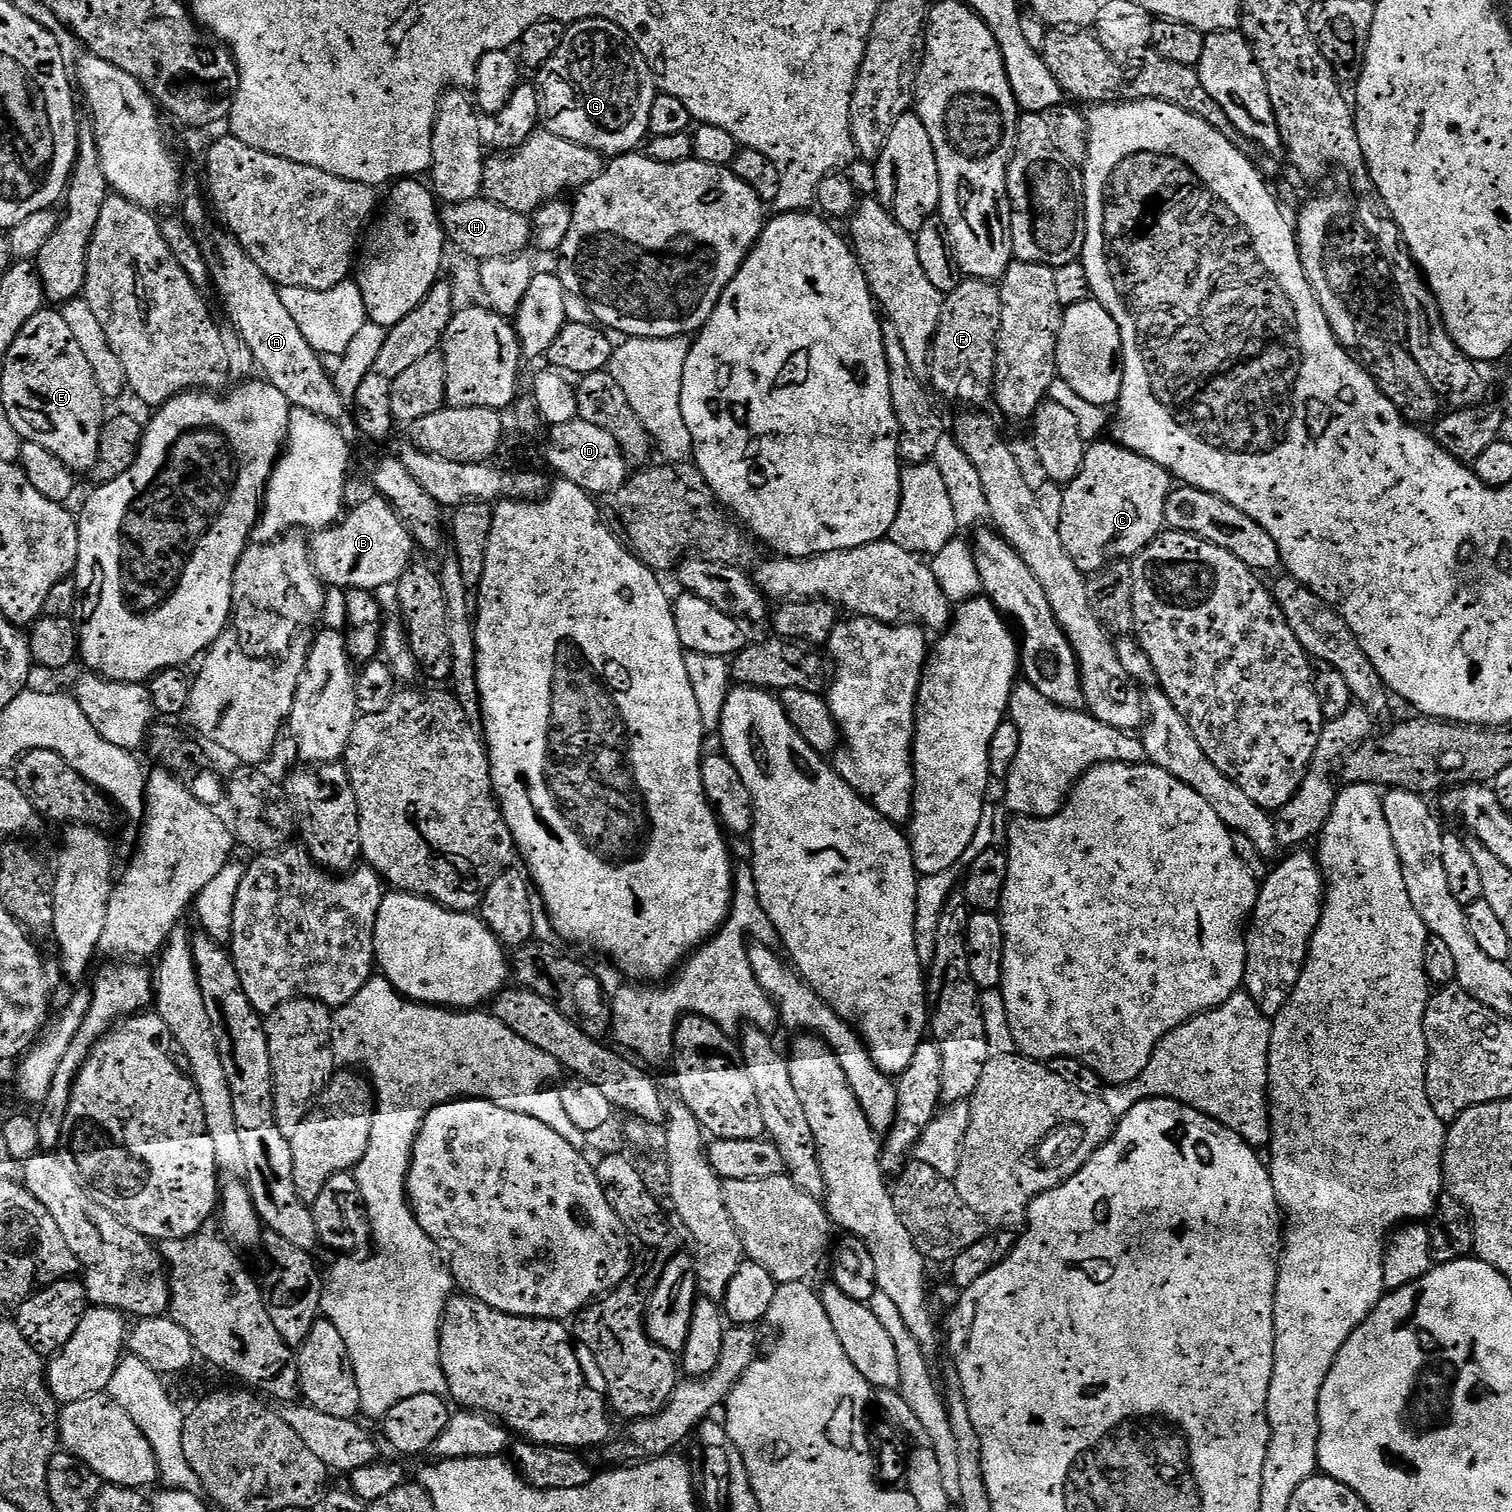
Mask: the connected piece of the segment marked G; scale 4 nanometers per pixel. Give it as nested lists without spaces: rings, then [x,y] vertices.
[[[590,18],[589,20],[576,20],[572,24],[567,25],[562,38],[562,46],[558,46],[554,58],[550,58],[539,68],[538,76],[540,76],[540,80],[538,79],[538,91],[542,101],[540,118],[543,131],[554,134],[563,140],[569,140],[572,144],[581,144],[587,148],[593,148],[601,154],[632,154],[639,149],[636,147],[640,143],[640,147],[645,143],[646,137],[649,135],[650,106],[654,106],[654,98],[658,95],[658,81],[652,75],[652,68],[646,62],[644,55],[636,49],[636,45],[633,44],[632,39],[626,34],[626,30],[622,30],[614,22],[603,20],[602,18]]]

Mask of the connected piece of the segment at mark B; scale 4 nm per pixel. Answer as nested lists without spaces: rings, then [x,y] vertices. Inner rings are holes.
[[[372,494],[350,512],[332,527],[319,529],[313,535],[316,537],[311,537],[311,559],[317,575],[329,589],[358,588],[376,592],[387,584],[395,586],[414,560],[414,541],[408,528],[392,505],[379,494]]]

